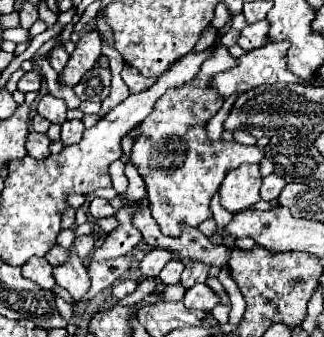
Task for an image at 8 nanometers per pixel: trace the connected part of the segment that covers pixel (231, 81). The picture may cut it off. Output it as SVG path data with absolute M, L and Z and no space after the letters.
M277 41L249 51L239 59L237 67L227 73L219 73L213 87L221 97L229 97L235 91L245 93L263 83L305 83L287 69L287 49L289 47L285 43Z

